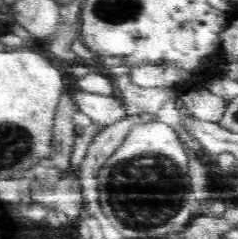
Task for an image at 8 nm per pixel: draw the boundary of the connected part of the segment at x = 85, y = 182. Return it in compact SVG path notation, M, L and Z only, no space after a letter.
M147 114L137 117L122 118L114 124L105 126L88 143L86 156L80 167L78 180L80 181L81 194L85 205L84 215L91 217L103 217L101 197L99 197L98 174L105 161L127 137L127 133L135 123L145 123L156 117L147 116Z

